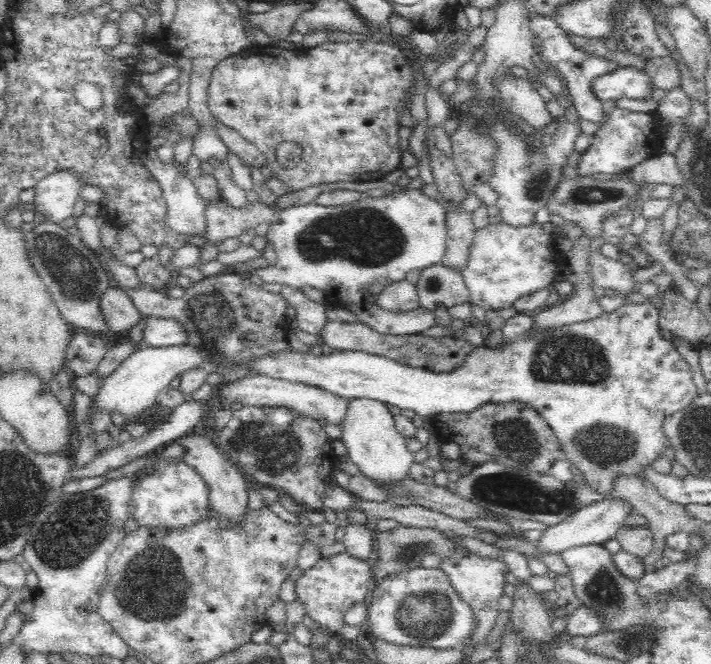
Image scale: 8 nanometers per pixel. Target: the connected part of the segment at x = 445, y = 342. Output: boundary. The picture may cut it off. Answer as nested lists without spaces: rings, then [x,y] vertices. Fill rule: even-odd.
[[[330,320],[326,323],[324,330],[322,330],[321,341],[322,344],[330,346],[333,351],[360,351],[374,354],[394,360],[404,366],[422,368],[434,373],[450,372],[464,360],[464,356],[474,347],[466,343],[459,334],[446,334],[445,336],[438,336],[437,338],[419,334],[410,336],[390,336],[380,334],[360,322],[347,323],[344,321]]]

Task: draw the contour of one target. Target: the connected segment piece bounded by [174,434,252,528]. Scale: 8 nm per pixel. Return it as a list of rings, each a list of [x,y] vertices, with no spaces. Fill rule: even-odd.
[[[186,434],[176,438],[174,445],[184,450],[183,459],[208,482],[212,512],[224,516],[234,528],[244,528],[243,526],[246,526],[246,520],[248,520],[248,512],[252,512],[248,508],[248,492],[251,486],[246,484],[244,474],[222,456],[222,453],[208,437]]]

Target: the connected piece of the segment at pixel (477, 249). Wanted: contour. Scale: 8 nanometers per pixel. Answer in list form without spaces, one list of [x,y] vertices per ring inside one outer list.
[[[501,221],[475,230],[474,240],[469,250],[469,259],[466,270],[462,276],[471,294],[471,301],[484,310],[506,310],[512,307],[512,302],[526,294],[546,288],[556,280],[557,272],[554,265],[557,263],[559,251],[555,248],[554,237],[544,232],[542,223],[536,221],[530,224],[516,224],[512,226]]]

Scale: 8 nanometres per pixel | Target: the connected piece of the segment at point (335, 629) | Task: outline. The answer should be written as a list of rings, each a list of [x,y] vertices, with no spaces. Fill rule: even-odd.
[[[344,553],[330,559],[320,559],[314,566],[306,569],[296,581],[297,600],[305,605],[307,614],[316,621],[317,626],[328,632],[338,634],[343,617],[355,603],[360,603],[368,591],[371,581],[370,565]]]

